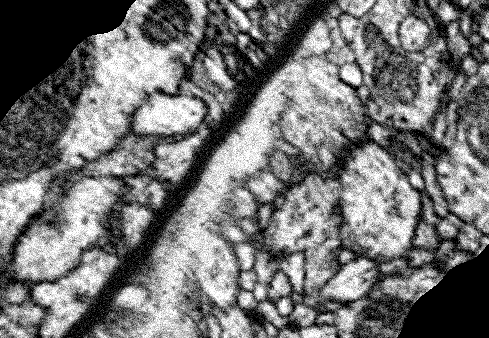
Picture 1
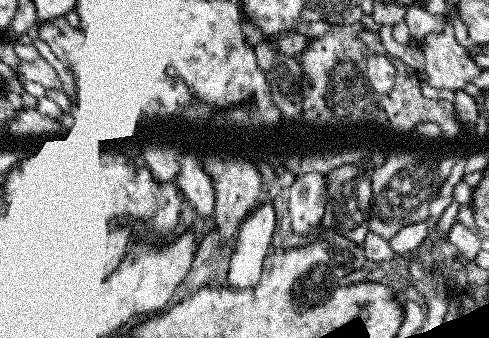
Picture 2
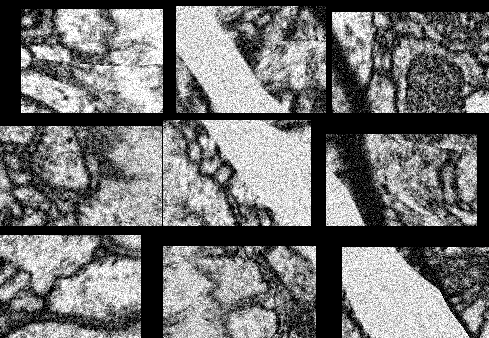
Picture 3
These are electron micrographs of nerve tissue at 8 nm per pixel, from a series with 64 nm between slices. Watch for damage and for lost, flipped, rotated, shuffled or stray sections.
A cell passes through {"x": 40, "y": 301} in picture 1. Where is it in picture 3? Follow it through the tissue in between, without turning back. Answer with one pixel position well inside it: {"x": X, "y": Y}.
{"x": 48, "y": 255}

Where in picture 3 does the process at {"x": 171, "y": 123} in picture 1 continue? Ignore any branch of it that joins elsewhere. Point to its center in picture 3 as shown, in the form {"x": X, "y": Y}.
{"x": 253, "y": 325}

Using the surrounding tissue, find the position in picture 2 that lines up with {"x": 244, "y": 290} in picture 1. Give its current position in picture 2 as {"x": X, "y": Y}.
{"x": 39, "y": 111}

